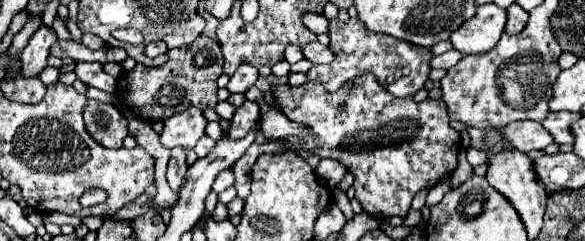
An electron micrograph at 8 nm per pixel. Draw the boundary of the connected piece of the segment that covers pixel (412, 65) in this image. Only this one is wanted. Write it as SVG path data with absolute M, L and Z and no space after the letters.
M330 19L330 49L336 53L336 59L328 65L312 65L312 69L306 73L308 81L320 83L326 91L338 91L342 85L372 73L380 85L386 85L386 91L390 91L394 97L408 97L416 95L424 83L428 81L428 75L432 71L430 59L432 51L426 47L414 47L412 43L402 43L402 39L394 39L392 35L374 33L358 19L350 19L342 23L340 19Z

